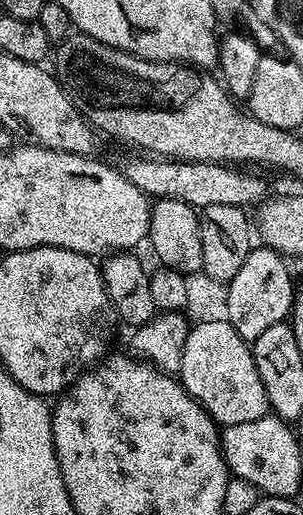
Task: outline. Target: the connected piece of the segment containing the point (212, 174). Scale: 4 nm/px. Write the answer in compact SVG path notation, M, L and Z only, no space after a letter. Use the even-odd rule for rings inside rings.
M123 157L114 160L113 165L119 172L132 181L133 185L141 189L143 194L152 198L168 198L183 200L196 209L202 209L209 205L233 205L234 207L246 208L252 204L262 202L267 196L267 185L259 177L241 173L239 169L217 163L185 162L183 160L164 160L157 157L139 157L143 159L125 159Z

